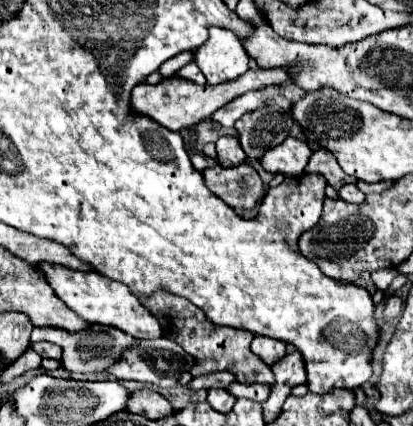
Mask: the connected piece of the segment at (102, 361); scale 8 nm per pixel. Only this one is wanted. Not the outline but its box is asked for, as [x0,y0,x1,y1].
[31,326,133,372]

